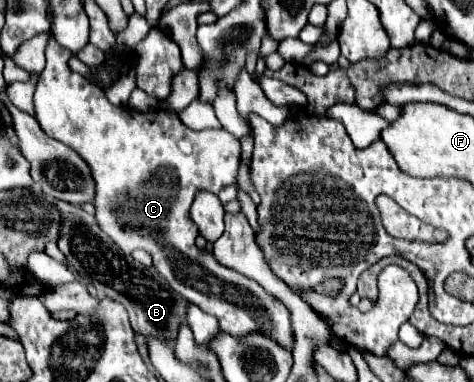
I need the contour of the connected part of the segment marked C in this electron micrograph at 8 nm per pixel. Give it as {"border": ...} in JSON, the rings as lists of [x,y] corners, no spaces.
{"border":[[[50,35],[46,45],[46,67],[38,75],[36,91],[34,91],[34,109],[36,121],[42,125],[44,133],[52,139],[62,141],[70,149],[74,149],[92,169],[92,177],[96,181],[96,221],[100,229],[110,235],[110,239],[124,251],[132,253],[134,249],[144,249],[154,259],[154,269],[168,281],[168,285],[186,297],[190,303],[198,305],[204,313],[214,315],[218,319],[220,331],[230,333],[234,337],[246,337],[254,331],[262,331],[262,335],[270,335],[276,339],[280,347],[292,351],[294,347],[294,331],[290,321],[288,307],[270,295],[264,287],[254,283],[254,279],[222,267],[206,249],[196,247],[198,227],[190,219],[190,205],[194,195],[200,189],[210,193],[218,193],[226,185],[236,183],[236,173],[240,165],[240,141],[224,131],[224,129],[206,129],[194,131],[186,127],[174,111],[154,109],[148,113],[138,113],[132,109],[122,109],[112,105],[100,87],[90,85],[80,73],[68,69],[70,51],[60,47],[56,39]]]}

